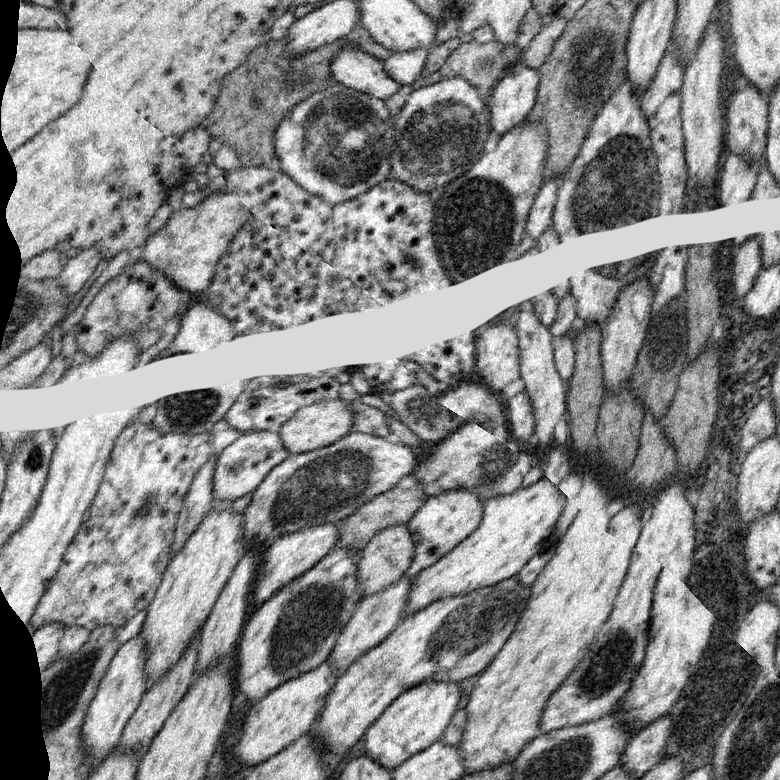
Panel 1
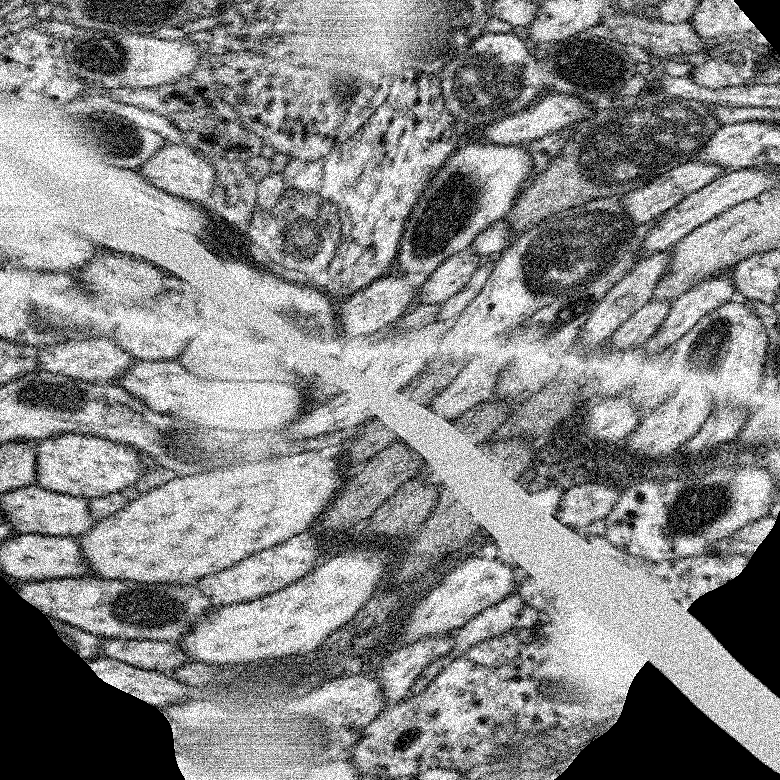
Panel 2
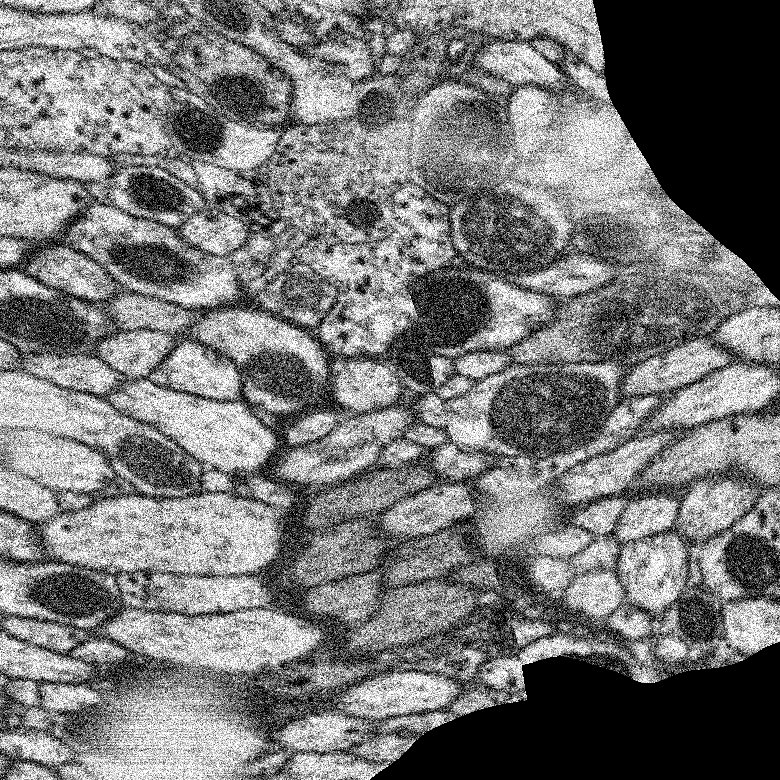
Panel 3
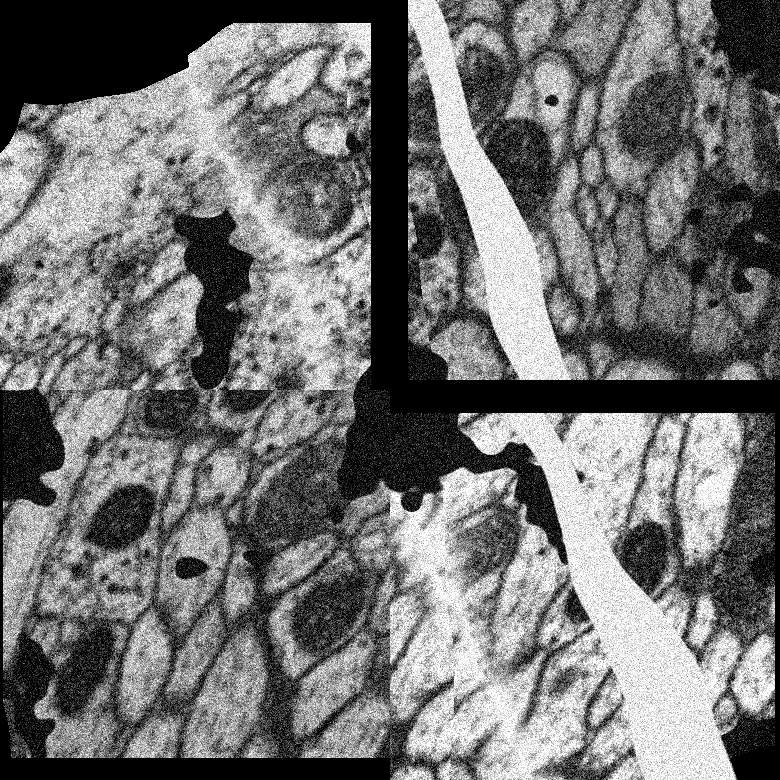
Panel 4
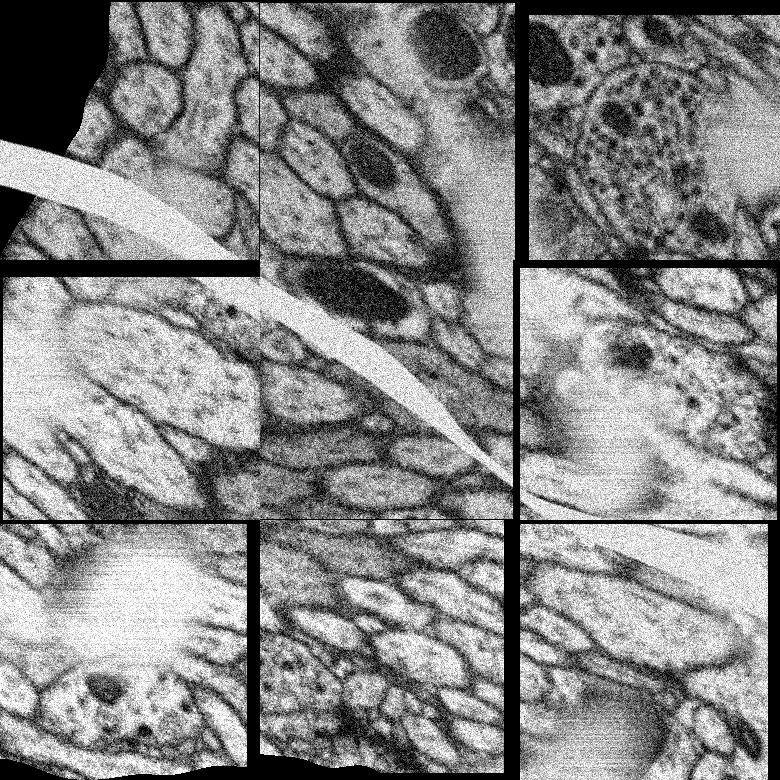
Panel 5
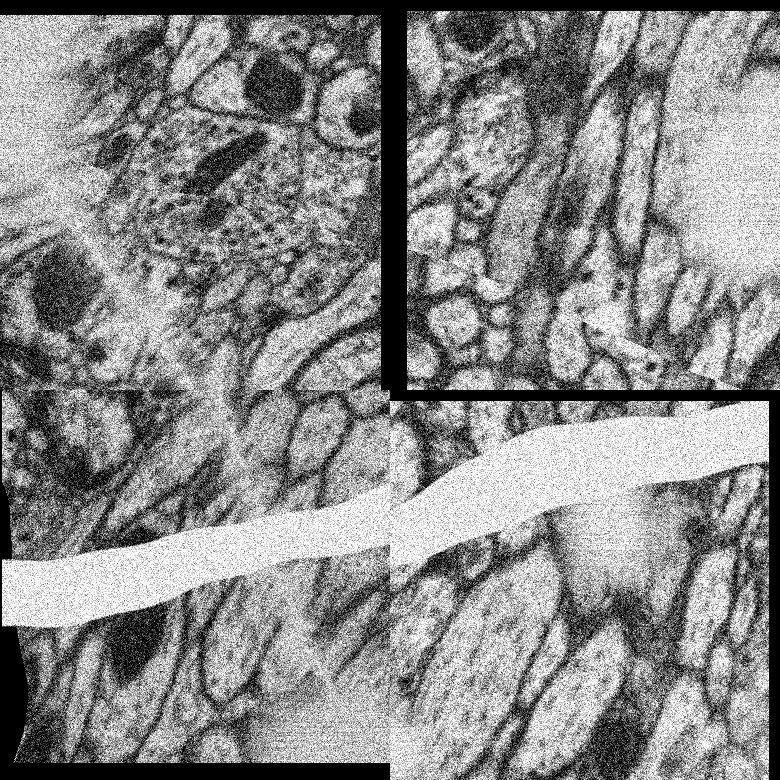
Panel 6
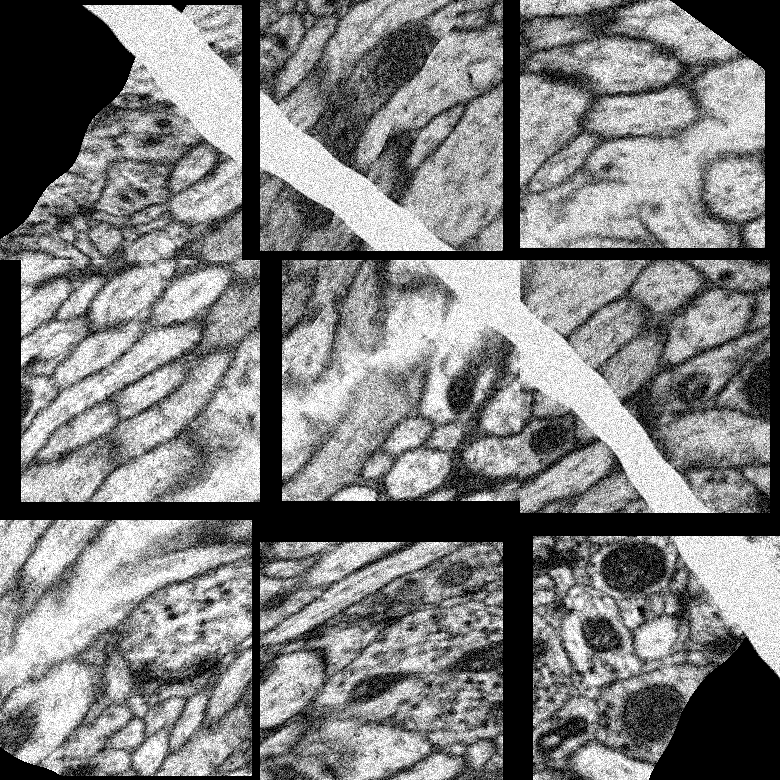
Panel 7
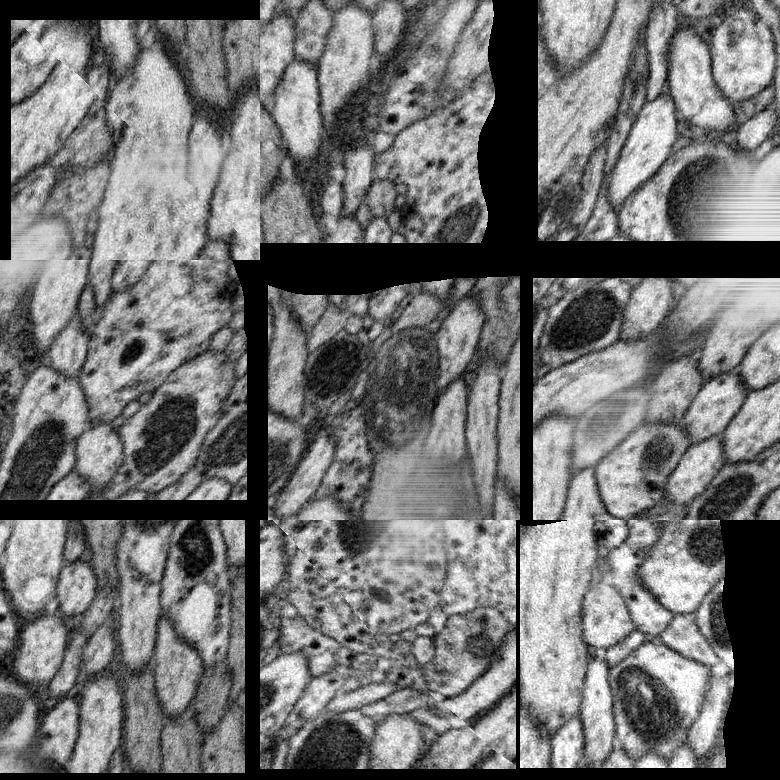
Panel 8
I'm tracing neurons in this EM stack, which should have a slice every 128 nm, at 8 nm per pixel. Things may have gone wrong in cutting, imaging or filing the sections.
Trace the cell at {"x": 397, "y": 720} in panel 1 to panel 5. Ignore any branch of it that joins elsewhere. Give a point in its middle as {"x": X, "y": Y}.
{"x": 205, "y": 207}

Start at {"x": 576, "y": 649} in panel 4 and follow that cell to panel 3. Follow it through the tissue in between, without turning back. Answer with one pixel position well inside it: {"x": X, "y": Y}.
{"x": 58, "y": 593}

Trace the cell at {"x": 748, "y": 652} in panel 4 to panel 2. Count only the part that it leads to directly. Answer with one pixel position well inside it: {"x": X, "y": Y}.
{"x": 196, "y": 716}

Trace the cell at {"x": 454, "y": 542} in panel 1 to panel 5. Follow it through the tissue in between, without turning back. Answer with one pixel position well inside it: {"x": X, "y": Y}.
{"x": 379, "y": 236}

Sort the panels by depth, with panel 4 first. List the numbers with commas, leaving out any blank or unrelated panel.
4, 1, 3, 2, 8, 6, 7, 5

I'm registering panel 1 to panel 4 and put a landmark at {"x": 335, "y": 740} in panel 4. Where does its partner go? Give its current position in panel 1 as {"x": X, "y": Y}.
{"x": 297, "y": 758}

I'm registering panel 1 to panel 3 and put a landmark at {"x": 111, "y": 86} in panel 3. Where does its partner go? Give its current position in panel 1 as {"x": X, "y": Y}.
{"x": 121, "y": 493}

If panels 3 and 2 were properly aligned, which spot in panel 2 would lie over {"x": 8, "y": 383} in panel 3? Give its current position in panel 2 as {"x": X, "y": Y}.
{"x": 42, "y": 392}

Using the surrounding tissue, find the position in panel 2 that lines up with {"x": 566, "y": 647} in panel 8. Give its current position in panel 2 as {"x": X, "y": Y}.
{"x": 714, "y": 266}

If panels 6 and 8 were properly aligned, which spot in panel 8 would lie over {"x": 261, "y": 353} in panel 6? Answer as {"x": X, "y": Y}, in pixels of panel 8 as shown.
{"x": 674, "y": 312}

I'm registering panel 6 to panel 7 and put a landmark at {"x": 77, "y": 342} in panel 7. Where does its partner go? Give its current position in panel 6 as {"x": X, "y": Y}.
{"x": 768, "y": 295}

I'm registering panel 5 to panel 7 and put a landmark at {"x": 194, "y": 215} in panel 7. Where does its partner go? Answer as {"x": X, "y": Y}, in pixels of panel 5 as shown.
{"x": 294, "y": 617}

